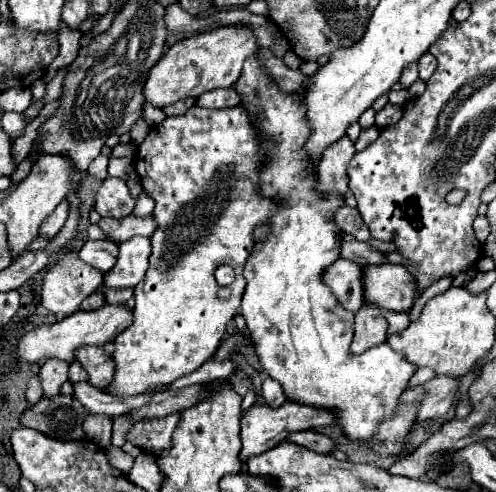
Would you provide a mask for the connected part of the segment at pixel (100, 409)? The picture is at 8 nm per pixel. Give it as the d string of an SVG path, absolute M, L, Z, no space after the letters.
M74 383L72 387L74 387L72 395L80 399L80 403L86 407L88 413L104 413L110 417L136 411L148 405L152 399L152 395L132 395L132 399L116 399L116 395L98 391L90 383Z

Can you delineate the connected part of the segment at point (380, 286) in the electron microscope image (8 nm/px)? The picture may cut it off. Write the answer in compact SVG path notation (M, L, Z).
M364 265L364 299L386 311L410 311L414 305L412 275L400 265Z

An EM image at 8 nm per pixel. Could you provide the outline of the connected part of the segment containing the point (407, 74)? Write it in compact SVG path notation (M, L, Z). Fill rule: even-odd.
M417 62L408 64L402 72L399 83L403 89L408 89L419 78Z

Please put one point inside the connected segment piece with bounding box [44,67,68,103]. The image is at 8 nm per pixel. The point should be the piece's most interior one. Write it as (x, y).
(54, 90)

